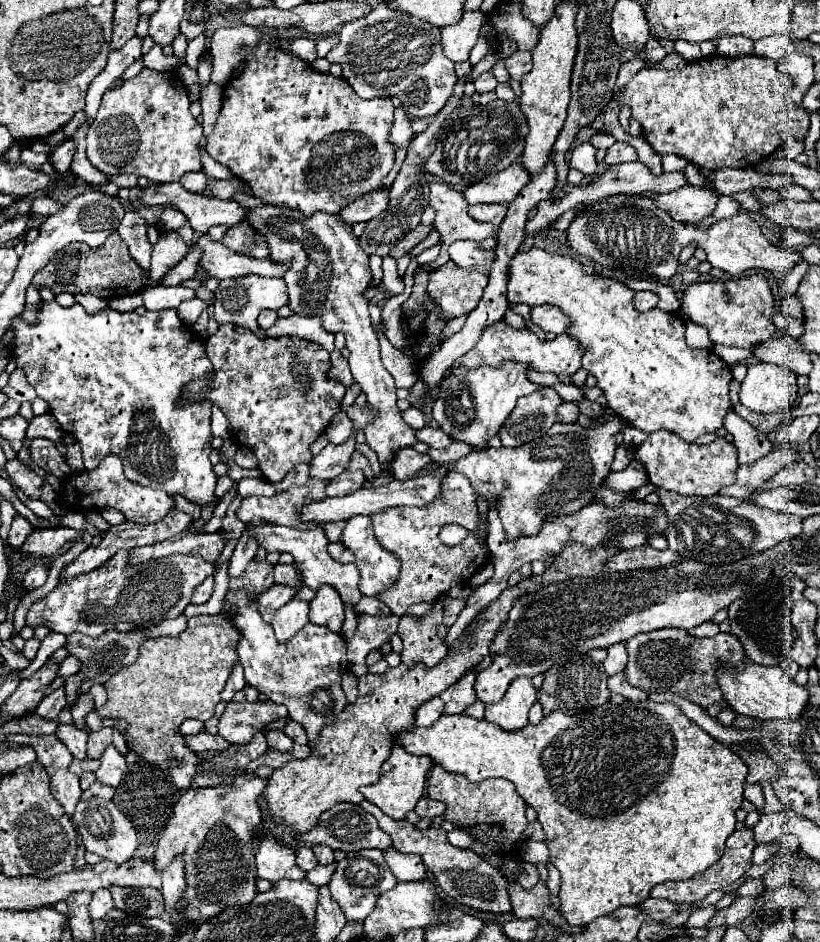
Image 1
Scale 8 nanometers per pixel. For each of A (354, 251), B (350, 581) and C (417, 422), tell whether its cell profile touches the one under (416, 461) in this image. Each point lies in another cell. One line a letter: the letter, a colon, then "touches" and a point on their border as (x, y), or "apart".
A: touches (395, 453)
B: apart
C: apart

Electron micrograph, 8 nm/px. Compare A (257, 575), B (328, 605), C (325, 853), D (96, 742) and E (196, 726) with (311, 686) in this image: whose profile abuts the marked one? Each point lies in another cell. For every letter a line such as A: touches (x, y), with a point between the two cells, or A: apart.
A: touches (244, 588)
B: touches (325, 626)
C: apart
D: apart
E: apart

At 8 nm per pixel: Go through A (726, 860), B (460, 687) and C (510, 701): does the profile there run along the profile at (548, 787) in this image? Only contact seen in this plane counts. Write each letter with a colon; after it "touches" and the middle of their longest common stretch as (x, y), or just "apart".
A: touches (699, 871)
B: touches (453, 714)
C: touches (502, 727)

